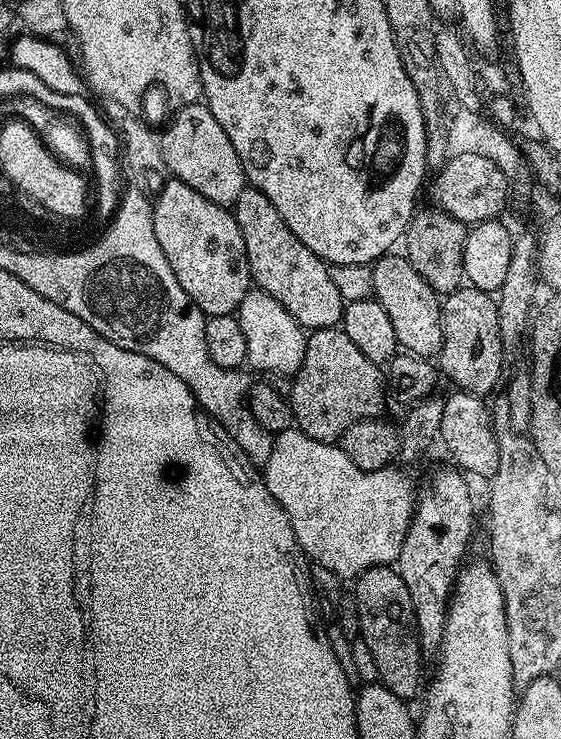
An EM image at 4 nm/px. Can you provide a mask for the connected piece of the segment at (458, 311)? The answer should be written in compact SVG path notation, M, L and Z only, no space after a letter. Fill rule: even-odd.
M461 286L455 292L449 292L442 300L442 334L444 341L440 347L438 368L450 383L459 391L469 392L475 396L487 397L500 384L504 376L506 363L504 361L503 342L499 332L499 310L497 301L489 293L471 286Z

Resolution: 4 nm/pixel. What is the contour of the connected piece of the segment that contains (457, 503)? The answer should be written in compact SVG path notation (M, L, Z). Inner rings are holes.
M455 467L440 468L428 480L428 489L419 493L416 510L412 513L412 521L406 534L406 542L402 542L402 550L395 562L395 570L406 582L406 590L410 590L410 602L414 602L416 628L420 631L421 653L439 653L440 643L446 630L448 602L452 599L452 590L456 587L456 576L465 563L464 555L468 552L468 543L472 540L472 523L476 520L476 508L472 505L472 492L468 489L469 477Z

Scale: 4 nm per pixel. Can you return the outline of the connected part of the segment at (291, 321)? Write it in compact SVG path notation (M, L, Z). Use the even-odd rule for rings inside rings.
M251 287L242 298L235 318L242 326L242 335L246 337L247 363L253 364L262 374L272 373L291 377L302 366L308 341L306 330L289 314L286 306L278 298L270 298L261 288Z

